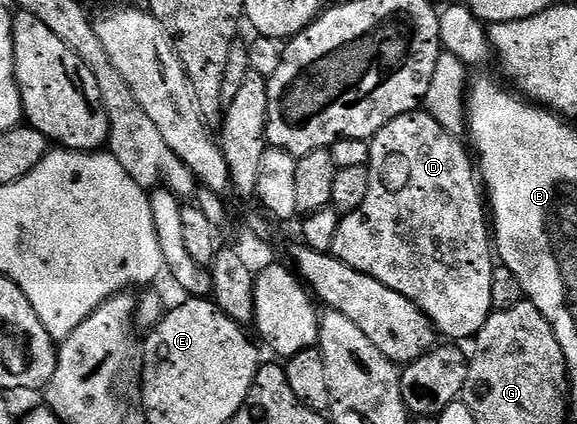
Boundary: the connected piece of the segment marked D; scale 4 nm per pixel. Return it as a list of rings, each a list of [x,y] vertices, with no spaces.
[[[426,109],[404,113],[400,117],[388,121],[388,125],[384,125],[384,129],[376,132],[374,138],[369,140],[370,184],[368,185],[368,197],[364,197],[364,205],[360,205],[360,209],[342,216],[332,252],[337,259],[344,261],[344,265],[348,265],[352,269],[380,281],[380,285],[388,285],[388,289],[396,289],[396,293],[408,297],[408,301],[415,303],[434,322],[434,328],[439,336],[446,338],[447,335],[450,338],[447,340],[450,341],[473,340],[484,329],[491,311],[494,310],[492,305],[492,273],[496,266],[496,251],[492,246],[492,223],[488,218],[488,203],[484,198],[484,187],[480,182],[480,175],[476,170],[476,163],[471,152],[468,147],[468,152],[466,152],[465,145],[456,136],[454,131],[444,129],[444,125],[440,121],[436,121]]]

